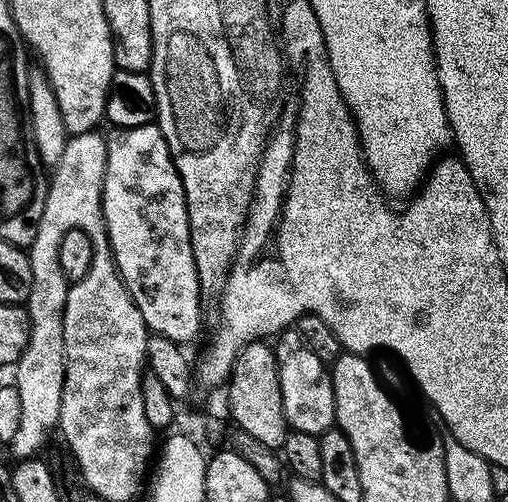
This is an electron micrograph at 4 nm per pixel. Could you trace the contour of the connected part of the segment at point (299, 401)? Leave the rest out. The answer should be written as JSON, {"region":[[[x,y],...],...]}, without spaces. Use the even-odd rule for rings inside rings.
{"region":[[[297,327],[283,329],[277,334],[274,354],[280,371],[280,395],[284,399],[284,415],[290,429],[320,435],[335,428],[334,388],[330,369],[304,343]]]}

